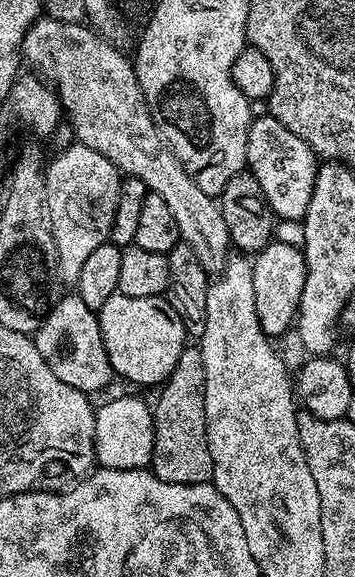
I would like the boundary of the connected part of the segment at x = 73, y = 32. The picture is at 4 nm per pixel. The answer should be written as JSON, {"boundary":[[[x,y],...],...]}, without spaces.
{"boundary":[[[39,17],[28,29],[22,42],[21,58],[31,63],[33,70],[40,73],[41,78],[49,81],[58,93],[65,118],[69,126],[74,128],[77,142],[88,145],[88,149],[96,149],[96,153],[104,153],[123,176],[144,181],[147,192],[164,197],[168,209],[172,209],[172,217],[176,217],[178,234],[181,242],[192,245],[196,257],[200,257],[200,265],[208,273],[217,273],[226,264],[232,251],[228,225],[224,225],[224,213],[221,202],[215,196],[204,193],[196,181],[184,169],[182,163],[172,152],[164,137],[156,129],[146,104],[144,93],[140,89],[140,81],[134,72],[133,62],[126,59],[106,39],[101,39],[97,30],[82,23],[65,23],[64,21]]]}

